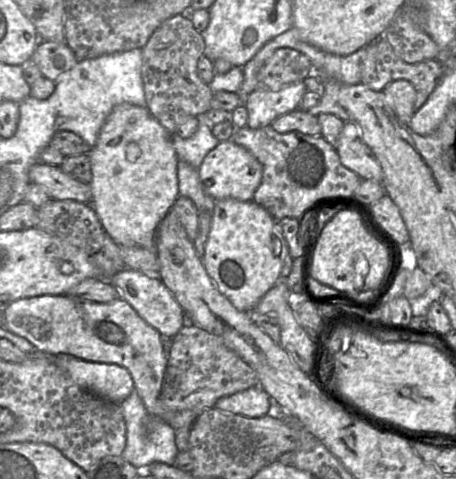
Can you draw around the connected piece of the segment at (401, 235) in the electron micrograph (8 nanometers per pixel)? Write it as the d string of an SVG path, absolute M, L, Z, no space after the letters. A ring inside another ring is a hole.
M385 194L381 199L367 206L378 226L401 245L409 244L407 227L399 208L389 195Z

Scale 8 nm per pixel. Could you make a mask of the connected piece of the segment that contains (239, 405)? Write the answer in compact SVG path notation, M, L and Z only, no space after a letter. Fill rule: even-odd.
M258 381L256 386L219 398L214 408L226 413L259 418L267 415L270 408L270 398Z

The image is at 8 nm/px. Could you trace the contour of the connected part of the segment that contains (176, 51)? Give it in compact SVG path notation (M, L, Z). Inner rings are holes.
M189 12L175 15L164 21L142 49L142 79L147 109L170 134L174 134L178 126L186 122L190 117L206 114L212 109L232 112L238 106L244 105L244 99L239 93L213 92L209 85L200 79L197 73L197 64L201 56L204 55L204 49L204 39L201 32L194 28Z

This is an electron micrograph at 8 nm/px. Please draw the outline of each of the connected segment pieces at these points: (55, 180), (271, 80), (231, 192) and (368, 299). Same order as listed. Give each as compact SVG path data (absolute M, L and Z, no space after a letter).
M36 162L30 167L28 176L31 183L43 186L51 199L91 202L90 184L74 179L60 166Z
M279 48L260 69L258 79L262 87L277 91L312 73L313 64L305 54L293 48Z
M230 139L218 143L205 156L198 172L205 193L215 200L233 198L239 201L252 201L262 180L263 167L247 149Z
M342 210L322 228L313 256L311 277L321 282L319 285L346 292L356 298L361 305L371 307L377 299L378 289L386 278L387 267L388 254L385 246L364 228L357 212Z

